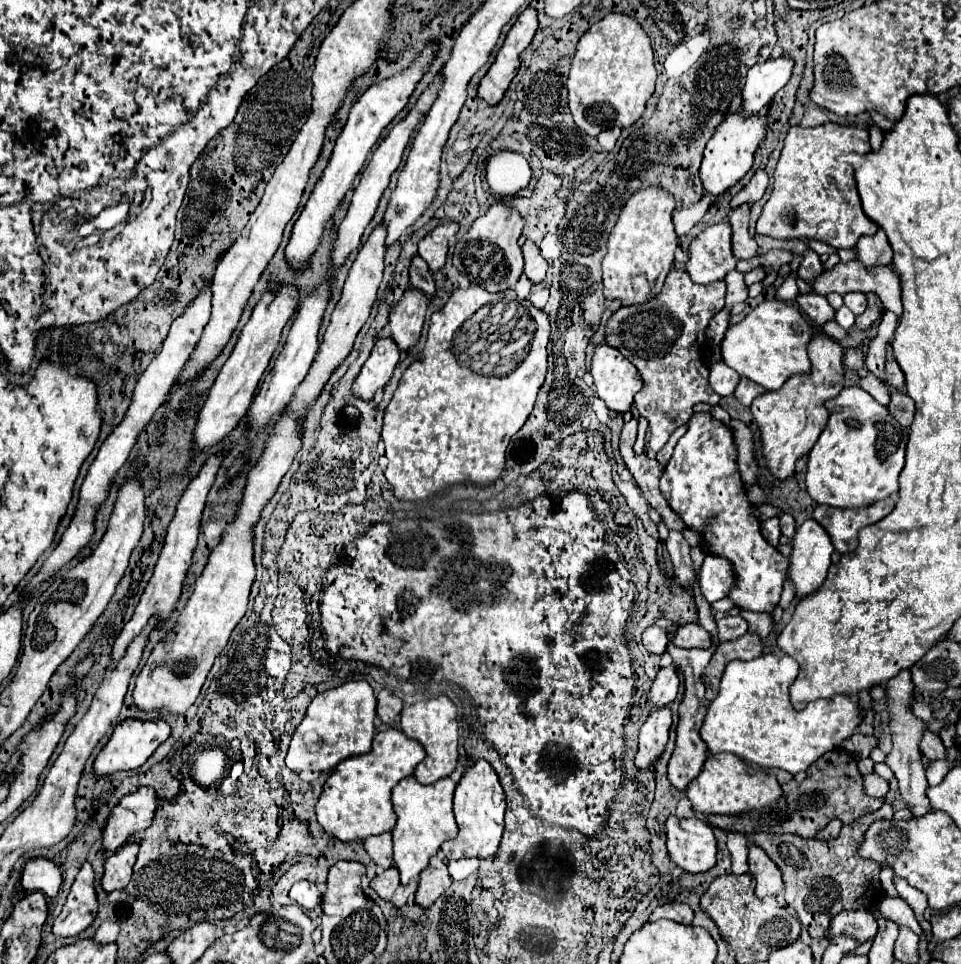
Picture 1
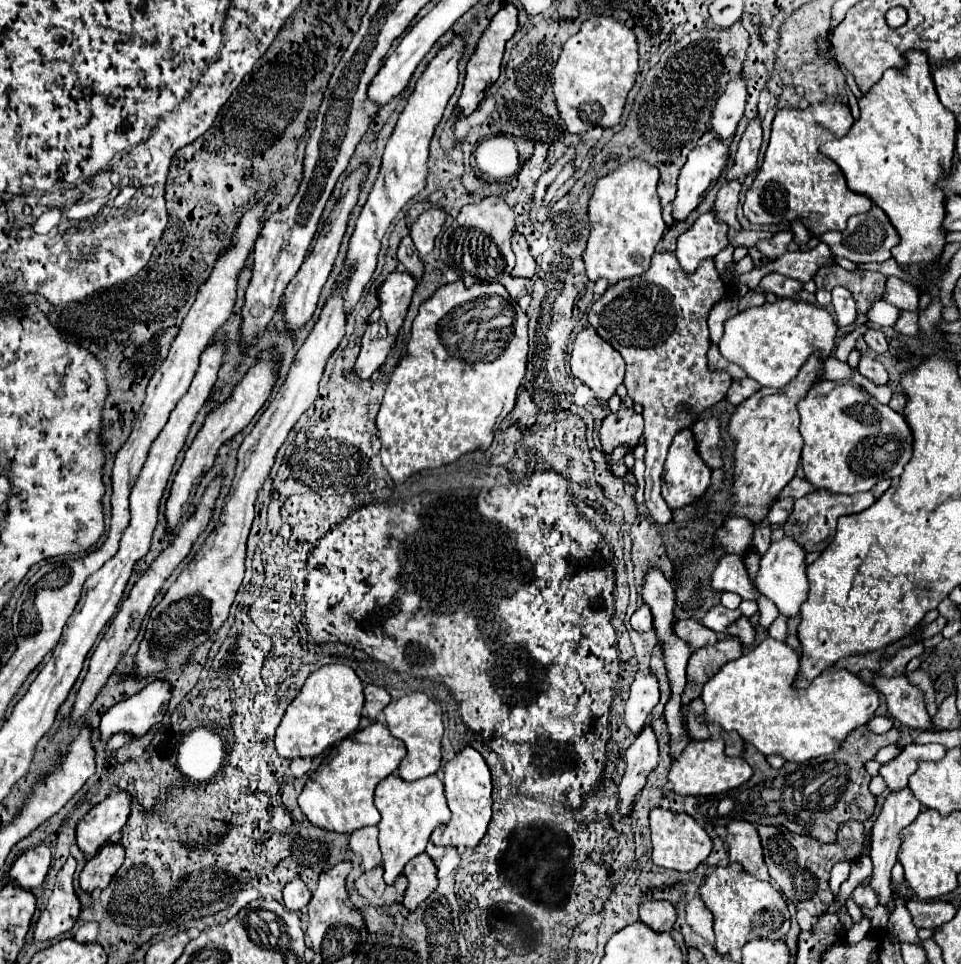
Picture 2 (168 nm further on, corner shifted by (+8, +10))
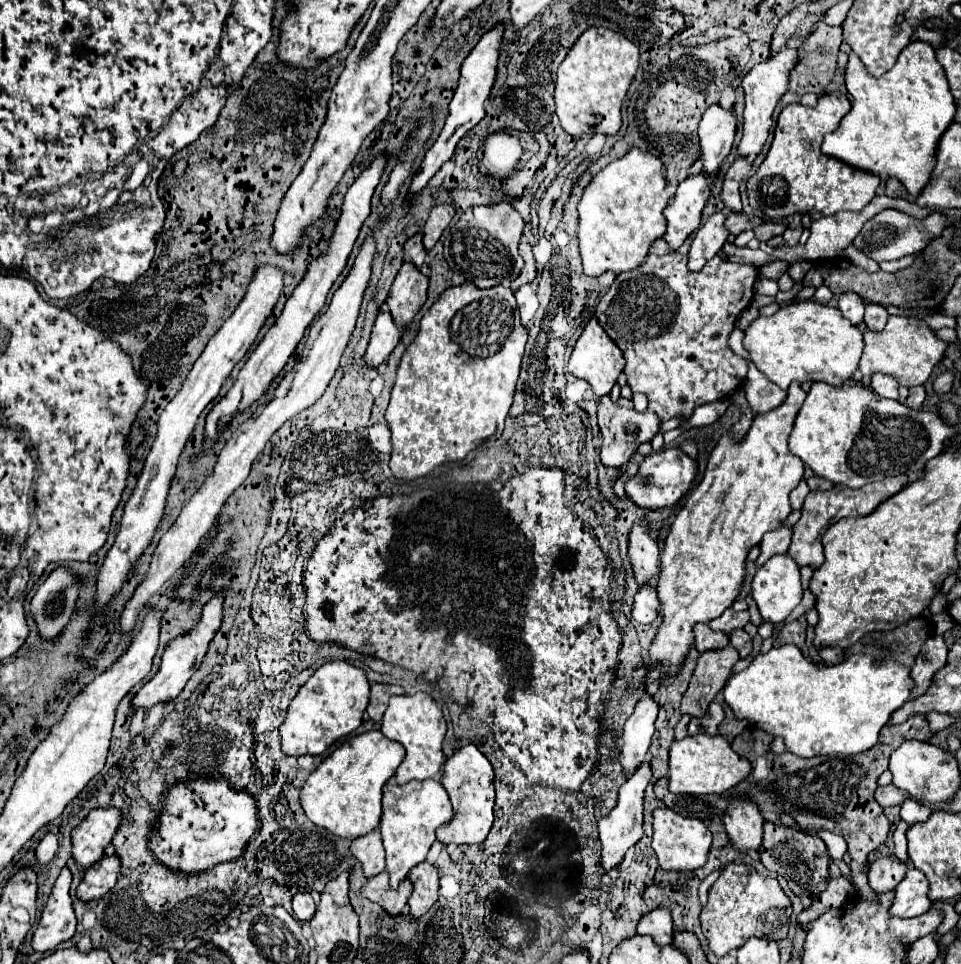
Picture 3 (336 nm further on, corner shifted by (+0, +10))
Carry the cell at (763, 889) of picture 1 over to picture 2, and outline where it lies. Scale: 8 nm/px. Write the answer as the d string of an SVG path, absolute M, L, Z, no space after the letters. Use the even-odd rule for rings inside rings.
M730 821L726 831L730 861L740 863L748 873L756 871L764 863L756 827L748 821Z

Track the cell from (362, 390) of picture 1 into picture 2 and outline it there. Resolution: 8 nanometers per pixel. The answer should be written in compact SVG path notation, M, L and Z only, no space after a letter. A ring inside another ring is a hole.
M384 321L370 323L364 337L362 337L362 347L360 355L356 359L354 371L358 373L360 379L370 379L370 375L380 369L380 365L386 361L390 353L390 343L386 341L386 325Z

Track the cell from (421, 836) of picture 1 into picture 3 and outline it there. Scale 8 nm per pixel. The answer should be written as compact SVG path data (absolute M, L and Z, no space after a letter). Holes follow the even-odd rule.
M436 779L410 781L398 785L386 783L382 789L382 821L380 831L386 849L386 871L390 873L390 887L398 889L400 881L406 879L408 871L426 859L432 843L436 841L436 829L452 819L452 805L446 789Z

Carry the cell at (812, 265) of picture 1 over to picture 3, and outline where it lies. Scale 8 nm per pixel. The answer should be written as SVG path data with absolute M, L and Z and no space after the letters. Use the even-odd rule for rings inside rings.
M768 221L768 223L764 223L762 227L756 227L754 229L754 235L756 235L756 239L760 241L760 243L768 243L772 237L776 237L776 235L782 235L784 233L784 223L774 223L774 221Z

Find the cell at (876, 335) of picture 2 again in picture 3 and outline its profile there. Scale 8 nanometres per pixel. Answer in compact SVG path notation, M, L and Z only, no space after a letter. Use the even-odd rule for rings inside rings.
M866 303L866 315L864 315L864 323L866 329L872 329L874 333L880 333L880 329L884 329L888 321L888 311L876 303Z

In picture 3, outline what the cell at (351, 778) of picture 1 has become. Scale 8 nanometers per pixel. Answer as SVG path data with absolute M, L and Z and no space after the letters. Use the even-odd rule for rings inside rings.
M366 731L350 737L322 761L304 783L300 803L306 817L338 837L356 839L370 833L378 827L382 817L382 787L396 773L402 759L404 747L398 741L388 741L380 731Z

